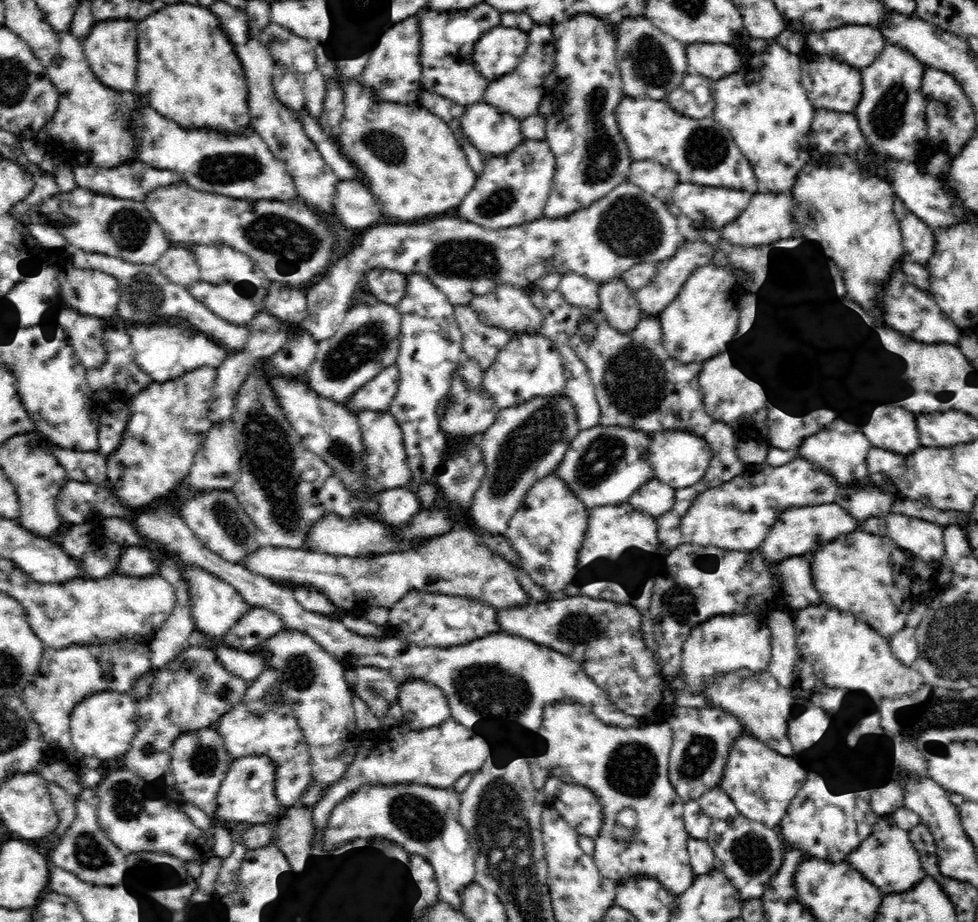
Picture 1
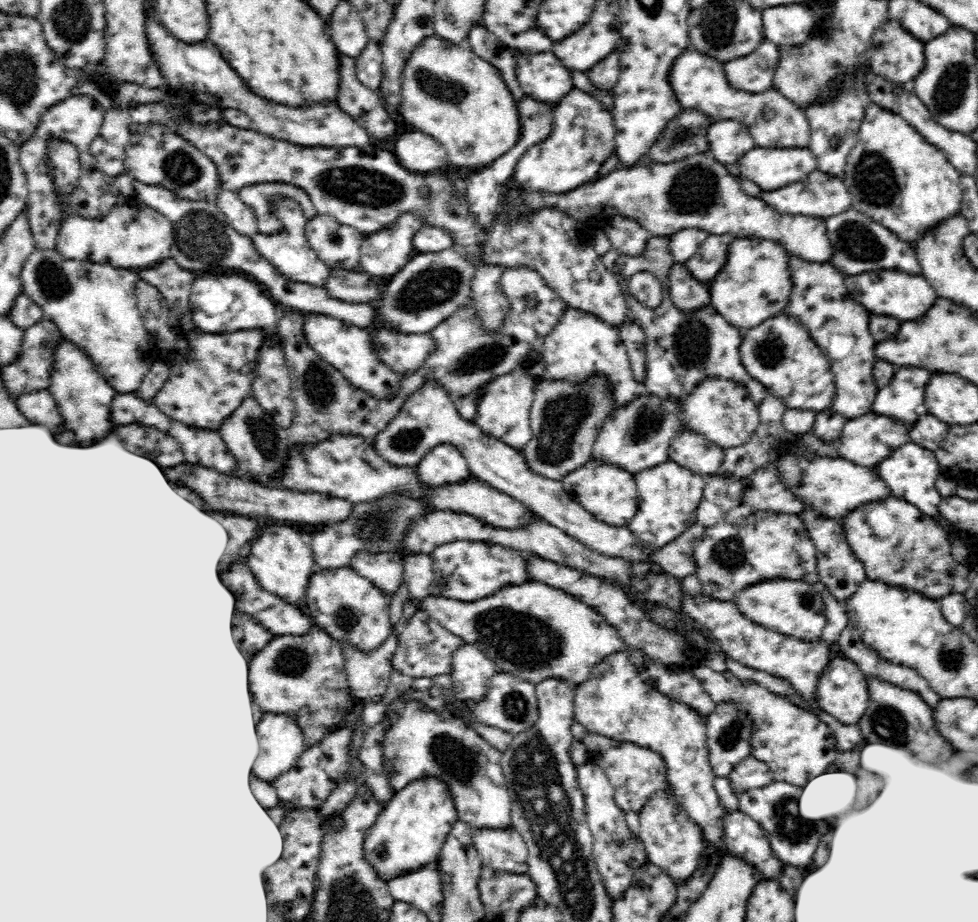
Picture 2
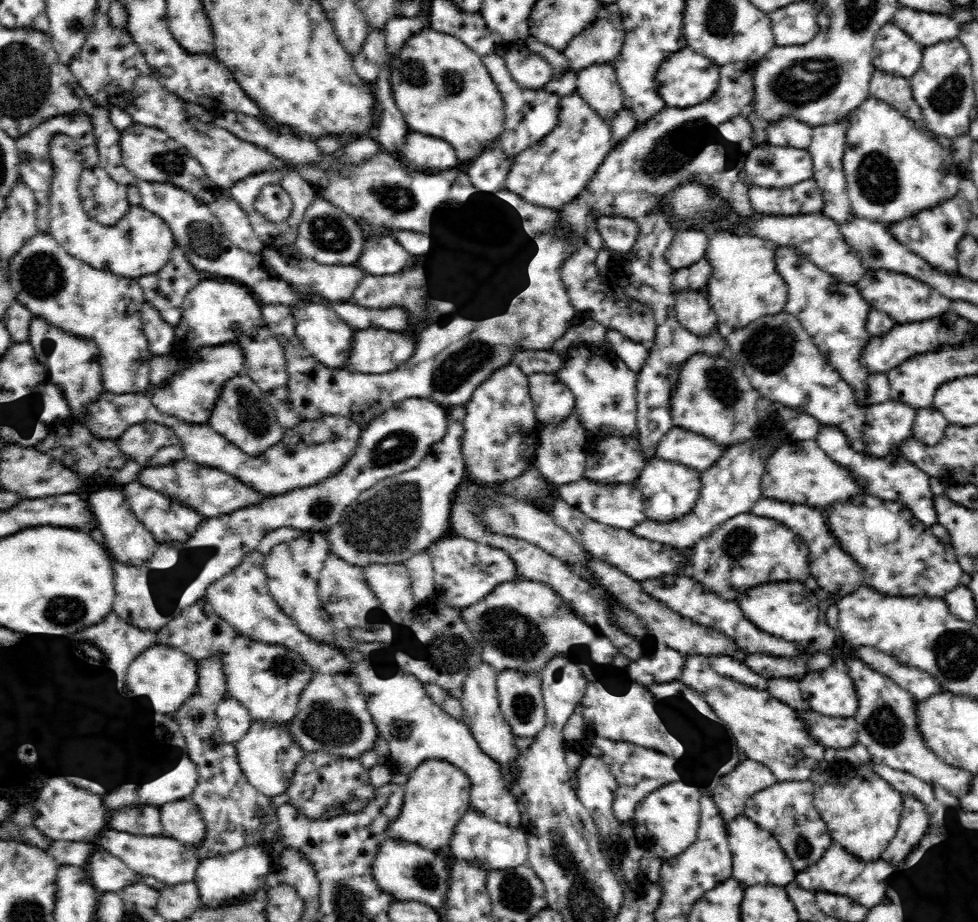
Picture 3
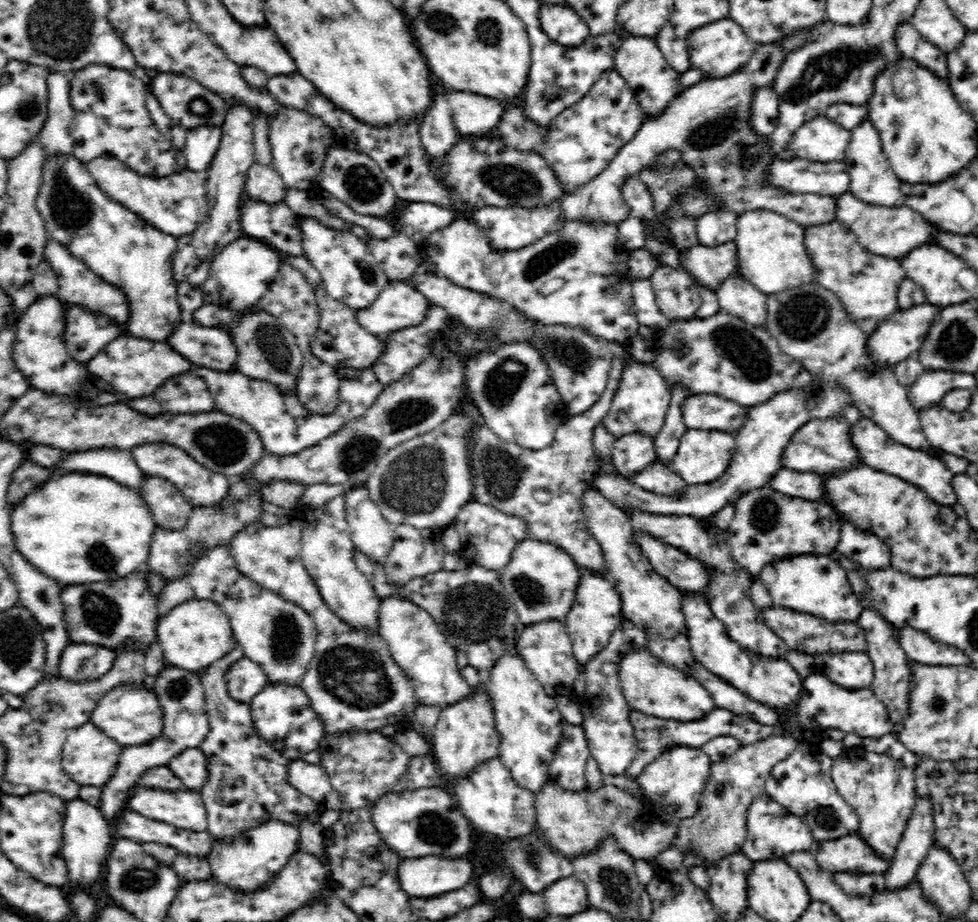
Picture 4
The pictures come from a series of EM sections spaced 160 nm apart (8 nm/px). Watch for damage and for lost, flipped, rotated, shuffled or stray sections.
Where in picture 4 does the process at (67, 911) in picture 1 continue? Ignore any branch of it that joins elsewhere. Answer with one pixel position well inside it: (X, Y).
(132, 826)

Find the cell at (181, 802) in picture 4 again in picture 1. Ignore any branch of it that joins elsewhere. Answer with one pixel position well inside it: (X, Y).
(132, 915)

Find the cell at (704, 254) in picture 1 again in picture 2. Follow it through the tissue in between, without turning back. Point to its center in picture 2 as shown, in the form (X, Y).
(712, 256)

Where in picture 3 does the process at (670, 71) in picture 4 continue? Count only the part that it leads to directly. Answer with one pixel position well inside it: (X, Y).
(598, 85)

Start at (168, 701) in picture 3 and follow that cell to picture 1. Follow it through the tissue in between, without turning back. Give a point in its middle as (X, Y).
(104, 725)

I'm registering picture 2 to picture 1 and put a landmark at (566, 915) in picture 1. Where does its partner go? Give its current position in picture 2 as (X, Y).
(600, 872)

